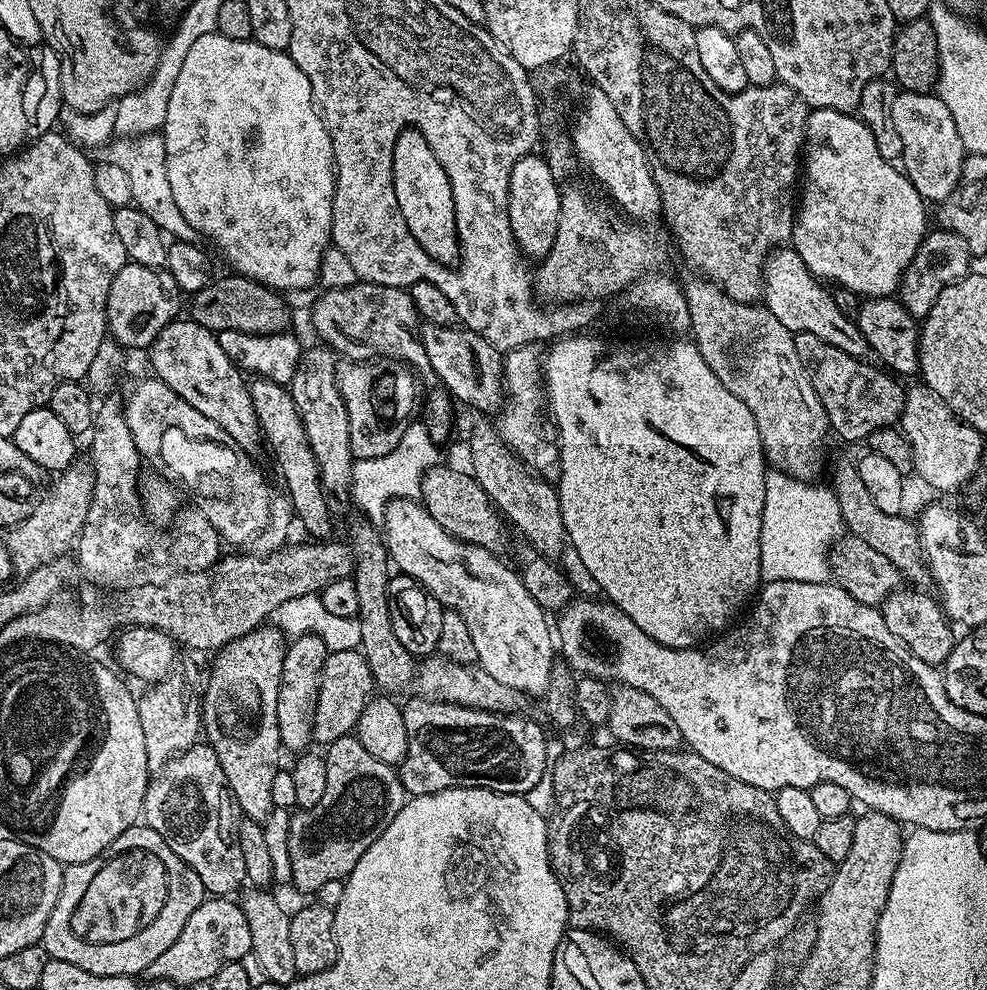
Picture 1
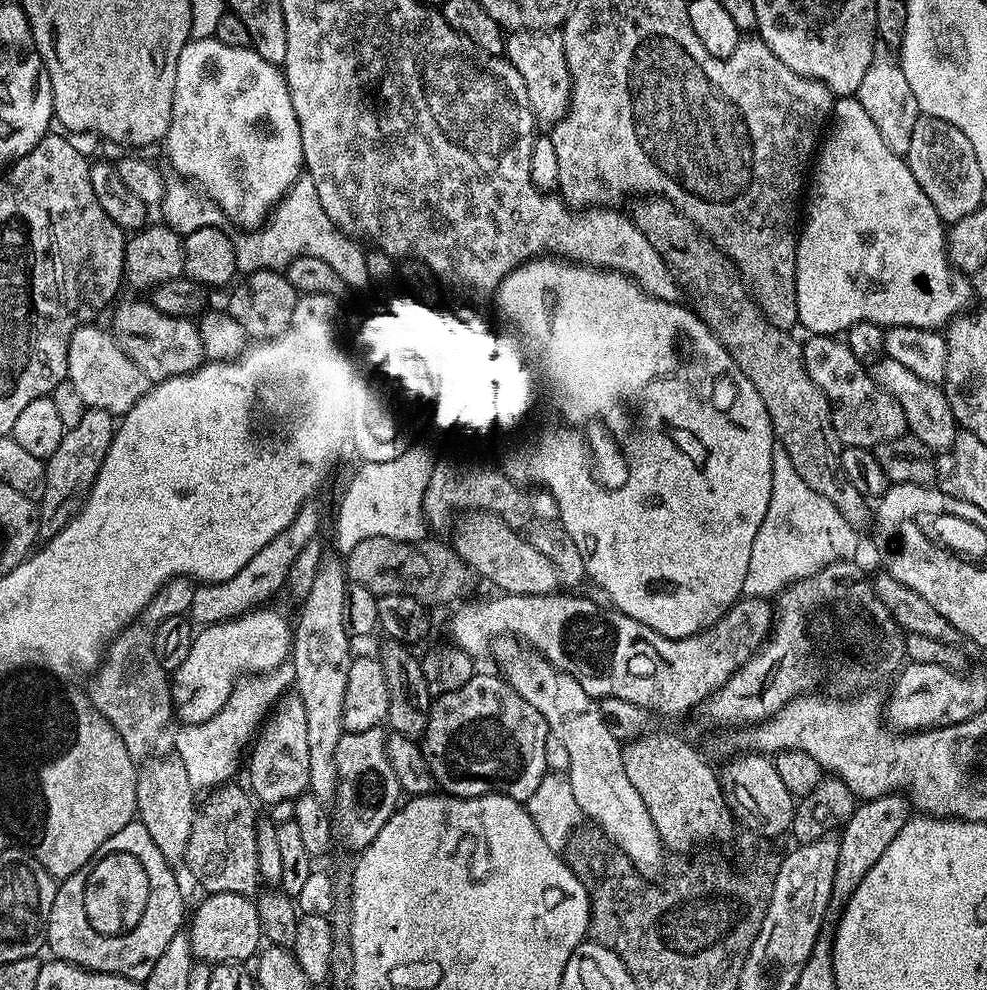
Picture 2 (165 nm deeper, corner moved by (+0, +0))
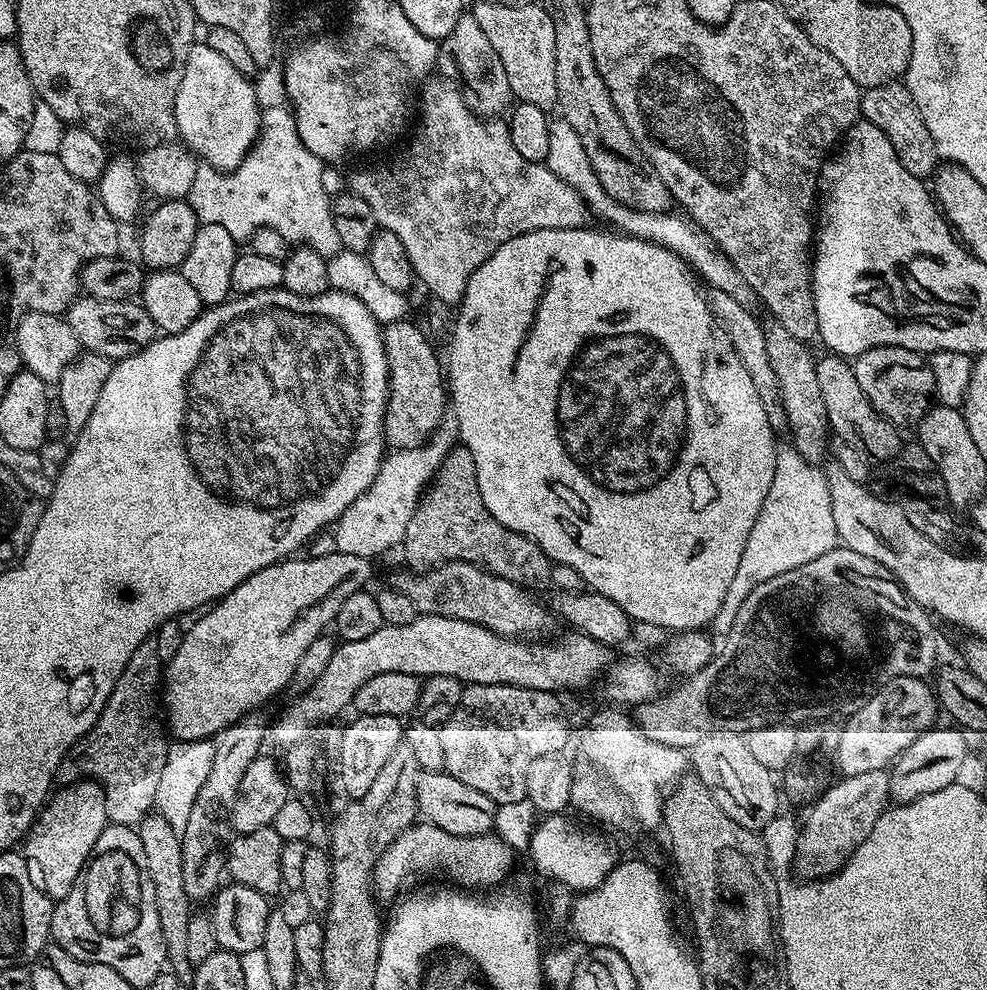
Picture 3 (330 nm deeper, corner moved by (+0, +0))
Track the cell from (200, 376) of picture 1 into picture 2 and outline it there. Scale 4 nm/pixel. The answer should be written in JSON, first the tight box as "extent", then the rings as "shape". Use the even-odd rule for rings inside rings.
{"extent":[110,300,206,382],"shape":[[[132,300],[129,304],[115,305],[110,333],[126,358],[145,372],[152,382],[169,380],[172,376],[184,376],[194,372],[206,357],[199,327],[191,319],[162,314],[151,303]]]}

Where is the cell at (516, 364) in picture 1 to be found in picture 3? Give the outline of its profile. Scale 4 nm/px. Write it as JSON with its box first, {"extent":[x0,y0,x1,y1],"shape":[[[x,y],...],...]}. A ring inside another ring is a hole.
{"extent":[402,446,552,590],"shape":[[[456,446],[445,456],[410,518],[402,543],[407,567],[427,570],[449,560],[477,564],[485,572],[506,578],[529,590],[551,585],[552,566],[548,555],[534,541],[502,526],[486,510],[478,490],[478,474],[470,450]]]}

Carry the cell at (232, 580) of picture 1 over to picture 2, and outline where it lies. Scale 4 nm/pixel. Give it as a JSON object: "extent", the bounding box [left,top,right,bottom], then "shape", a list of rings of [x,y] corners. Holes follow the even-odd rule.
{"extent":[346,537,474,606],"shape":[[[384,537],[367,538],[346,553],[347,579],[358,586],[366,586],[366,590],[370,590],[378,598],[402,594],[425,606],[455,605],[467,597],[464,595],[467,594],[472,580],[474,581],[474,573],[466,562],[462,562],[455,548],[444,544],[430,538],[417,543]]]}

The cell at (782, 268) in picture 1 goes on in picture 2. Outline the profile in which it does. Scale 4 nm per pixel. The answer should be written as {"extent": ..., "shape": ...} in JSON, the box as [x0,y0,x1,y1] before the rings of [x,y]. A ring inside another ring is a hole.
{"extent":[867,355,958,454],"shape":[[[885,355],[879,360],[871,361],[867,370],[874,382],[882,390],[889,392],[898,402],[898,406],[902,406],[902,414],[906,414],[908,432],[916,436],[918,442],[926,442],[926,446],[937,454],[943,453],[943,448],[951,449],[955,445],[958,425],[941,385],[918,378],[918,374],[913,374],[907,366],[902,366],[902,362],[894,362],[894,358]]]}

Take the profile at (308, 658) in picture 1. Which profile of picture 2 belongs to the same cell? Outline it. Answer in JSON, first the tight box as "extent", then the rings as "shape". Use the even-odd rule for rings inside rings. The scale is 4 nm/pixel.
{"extent":[248,694,310,806],"shape":[[[295,694],[281,696],[274,711],[263,721],[255,740],[252,761],[248,764],[248,780],[252,783],[251,795],[259,803],[261,800],[265,806],[287,800],[295,801],[296,797],[305,795],[309,791],[310,782],[310,745],[306,727],[306,706],[302,706],[302,698]]]}

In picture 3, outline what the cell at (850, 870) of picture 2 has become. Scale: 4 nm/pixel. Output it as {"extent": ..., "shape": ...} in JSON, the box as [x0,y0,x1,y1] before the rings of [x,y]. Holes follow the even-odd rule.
{"extent":[889,726,968,804],"shape":[[[933,726],[921,734],[890,765],[889,797],[896,804],[909,804],[926,794],[934,794],[934,790],[942,790],[946,786],[957,783],[961,779],[960,771],[968,760],[968,740],[959,727]]]}

